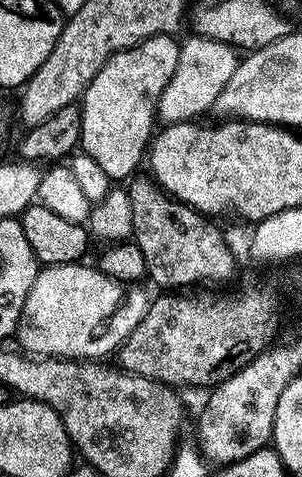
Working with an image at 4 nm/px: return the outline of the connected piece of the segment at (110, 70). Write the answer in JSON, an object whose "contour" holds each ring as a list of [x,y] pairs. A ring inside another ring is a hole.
{"contour":[[[154,36],[129,50],[121,50],[113,54],[101,66],[101,70],[89,82],[86,91],[87,109],[81,114],[81,134],[79,143],[82,151],[89,158],[97,162],[104,170],[111,182],[123,182],[121,180],[134,177],[139,163],[144,163],[145,153],[153,139],[151,127],[157,124],[157,113],[159,111],[159,99],[166,88],[166,84],[173,78],[177,70],[177,62],[180,50],[180,41],[175,36]]]}

